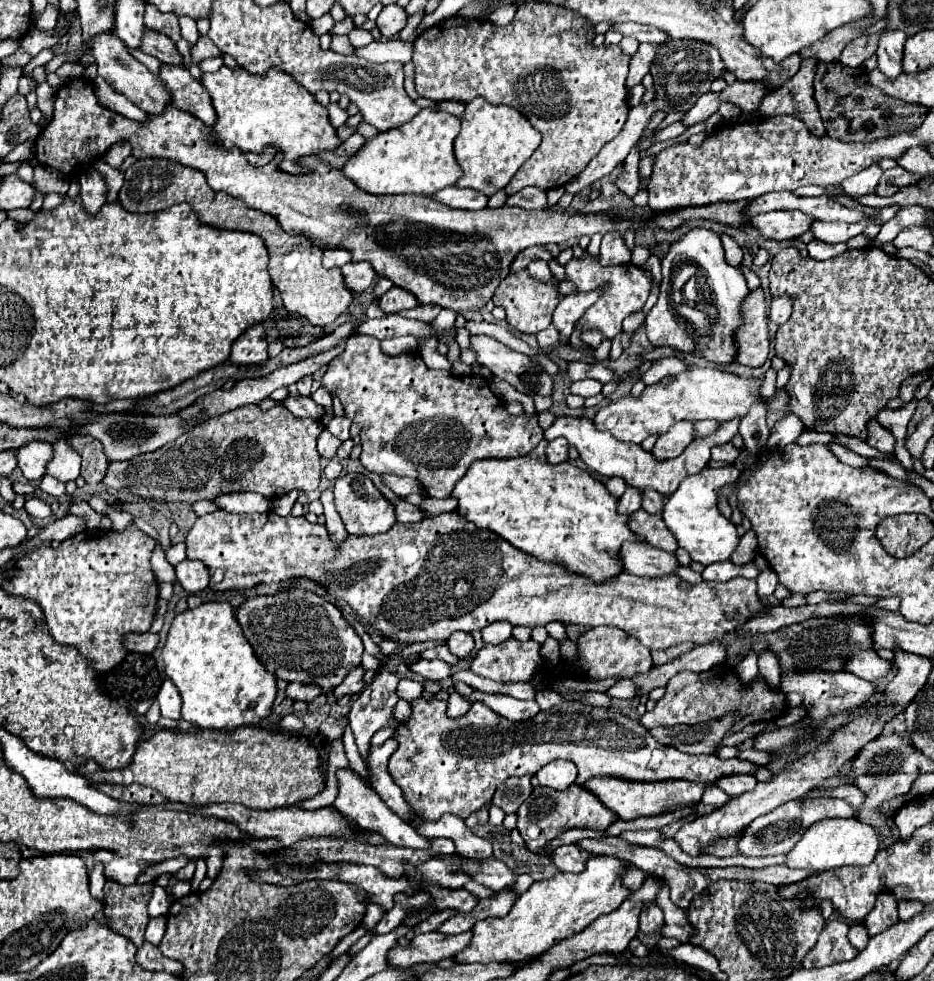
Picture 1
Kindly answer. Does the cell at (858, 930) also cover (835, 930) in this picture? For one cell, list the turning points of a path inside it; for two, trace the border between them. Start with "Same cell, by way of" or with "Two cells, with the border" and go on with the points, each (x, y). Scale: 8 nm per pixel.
Two cells, with the border (850, 924), (850, 931), (848, 934), (849, 941), (852, 943), (852, 946), (855, 949), (857, 949), (857, 951), (860, 952)

